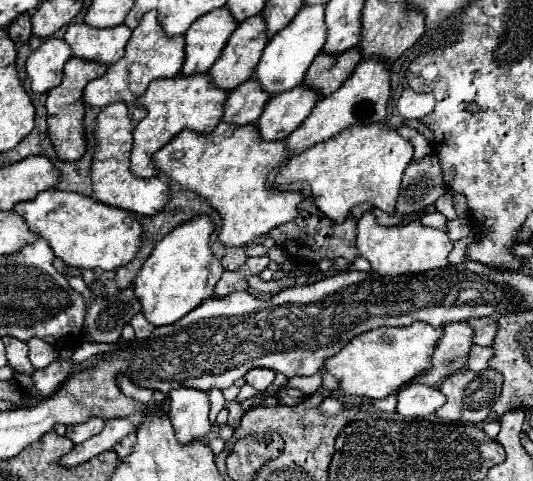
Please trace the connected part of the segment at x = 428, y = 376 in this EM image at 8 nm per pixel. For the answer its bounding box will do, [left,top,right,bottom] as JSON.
[398,323,472,391]

